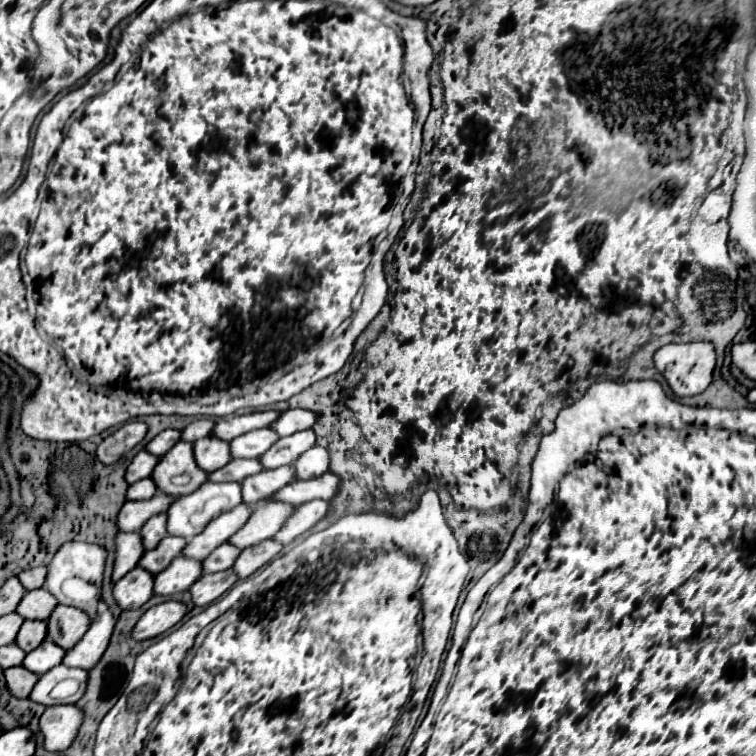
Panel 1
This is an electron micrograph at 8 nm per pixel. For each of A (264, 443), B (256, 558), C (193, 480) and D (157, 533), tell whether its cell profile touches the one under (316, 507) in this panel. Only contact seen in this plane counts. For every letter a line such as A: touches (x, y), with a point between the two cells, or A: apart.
A: apart
B: touches (278, 540)
C: apart
D: apart

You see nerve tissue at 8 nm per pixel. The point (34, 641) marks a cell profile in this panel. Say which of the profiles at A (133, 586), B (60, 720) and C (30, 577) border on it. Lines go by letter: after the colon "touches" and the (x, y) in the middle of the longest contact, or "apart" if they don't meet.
A: apart
B: apart
C: apart

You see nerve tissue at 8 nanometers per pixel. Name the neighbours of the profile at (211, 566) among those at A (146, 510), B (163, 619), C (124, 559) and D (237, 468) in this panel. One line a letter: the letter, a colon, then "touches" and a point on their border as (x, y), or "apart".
A: apart
B: apart
C: apart
D: apart

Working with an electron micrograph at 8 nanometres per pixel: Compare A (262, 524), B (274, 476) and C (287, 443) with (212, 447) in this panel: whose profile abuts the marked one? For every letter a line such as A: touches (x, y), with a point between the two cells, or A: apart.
A: apart
B: apart
C: apart

